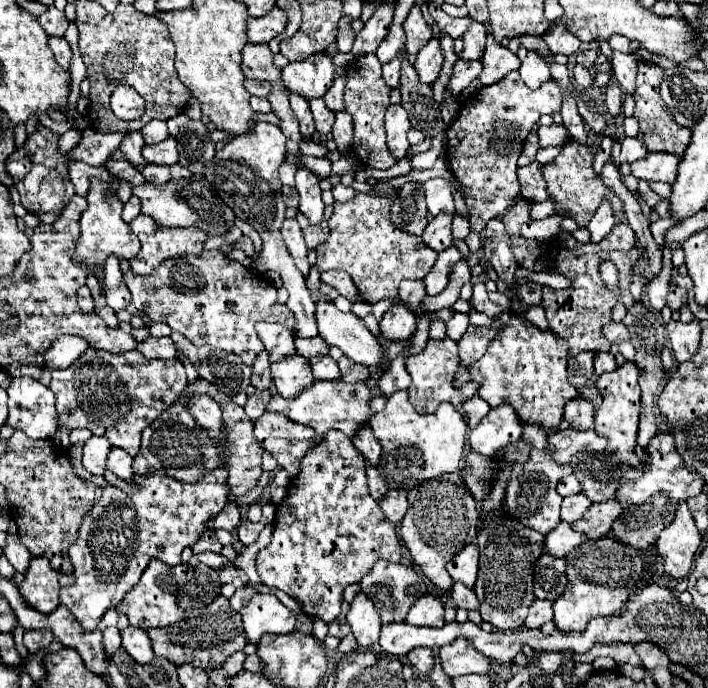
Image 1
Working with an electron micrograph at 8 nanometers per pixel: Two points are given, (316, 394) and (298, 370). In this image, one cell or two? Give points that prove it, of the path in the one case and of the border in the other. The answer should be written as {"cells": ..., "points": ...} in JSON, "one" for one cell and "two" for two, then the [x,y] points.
{"cells":"two","points":[[277,394],[282,395],[285,399],[288,400],[294,399],[295,397],[298,397],[307,387],[310,387],[313,383],[315,383],[316,380]]}

